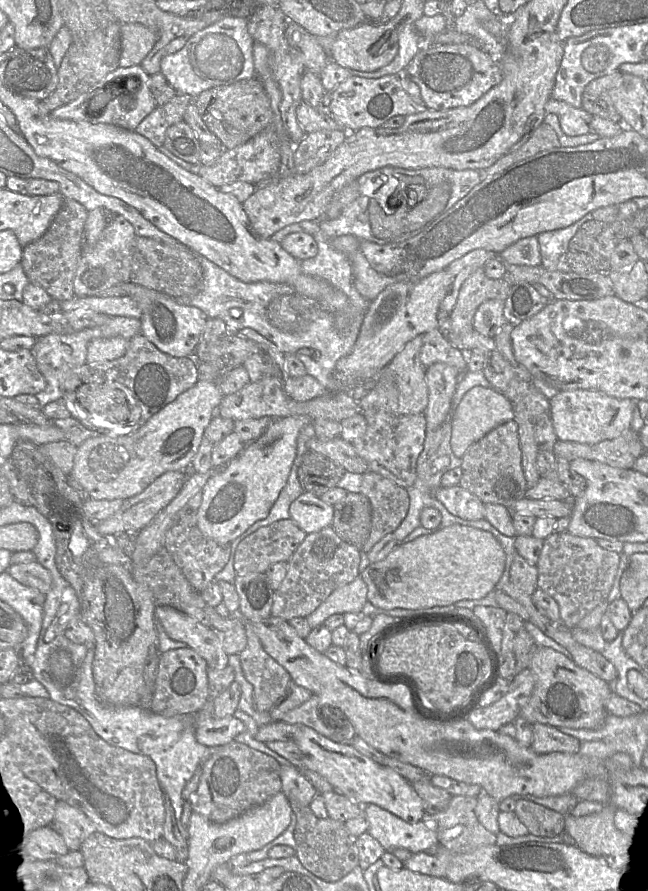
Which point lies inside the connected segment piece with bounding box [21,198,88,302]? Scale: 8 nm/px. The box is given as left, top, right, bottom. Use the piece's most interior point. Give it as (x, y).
(51, 262)

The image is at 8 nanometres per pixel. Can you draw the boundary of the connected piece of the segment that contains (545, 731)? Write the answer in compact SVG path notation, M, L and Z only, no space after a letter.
M542 723L533 724L531 749L537 754L551 752L577 754L579 753L581 744L580 740L564 734L557 727Z

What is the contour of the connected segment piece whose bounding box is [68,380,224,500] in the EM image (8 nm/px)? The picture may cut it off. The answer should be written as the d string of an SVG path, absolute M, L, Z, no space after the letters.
M198 380L193 387L181 393L140 428L127 430L124 434L109 433L104 428L100 429L101 433L88 438L77 447L74 465L68 475L71 485L89 499L128 499L142 492L165 472L190 470L190 464L204 437L204 431L213 418L213 409L220 405L223 397L217 382Z

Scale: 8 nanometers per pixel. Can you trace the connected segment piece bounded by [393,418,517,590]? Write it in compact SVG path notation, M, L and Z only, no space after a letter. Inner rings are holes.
M451 418L450 420L447 420L446 422L444 422L435 430L432 430L432 431L427 430L423 450L417 459L416 481L414 482L412 486L407 488L407 492L409 494L409 499L410 499L409 510L405 519L402 521L399 527L393 532L393 534L396 540L398 541L398 543L400 543L413 530L421 526L421 523L420 523L421 513L422 513L422 510L427 507L432 507L432 508L437 509L442 515L442 522L438 527L435 528L436 532L455 524L470 526L473 528L490 532L501 544L506 555L505 570L499 582L497 583L496 589L495 589L495 590L503 590L503 586L506 583L508 583L510 580L511 563L514 558L514 555L517 554L517 551L515 549L514 538L503 535L485 519L465 520L457 516L454 516L435 497L436 490L439 487L441 487L441 478L443 474L447 472L448 470L460 467L462 464L462 459L459 457L456 457L454 453L452 452L452 448L450 444L451 433L452 433Z

